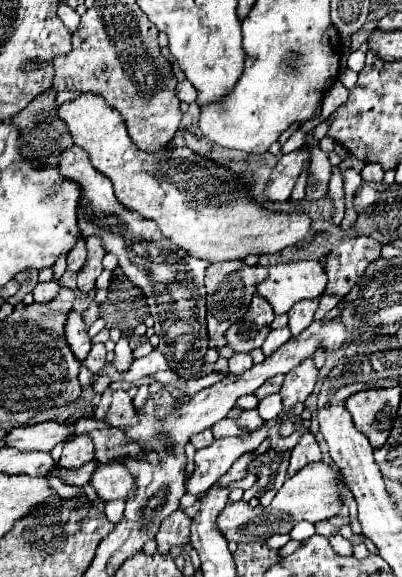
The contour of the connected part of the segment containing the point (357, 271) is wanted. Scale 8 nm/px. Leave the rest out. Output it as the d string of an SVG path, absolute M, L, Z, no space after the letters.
M356 236L338 244L327 256L324 270L328 277L326 294L344 296L354 286L356 278L364 274L366 266L380 258L382 244L368 236Z

